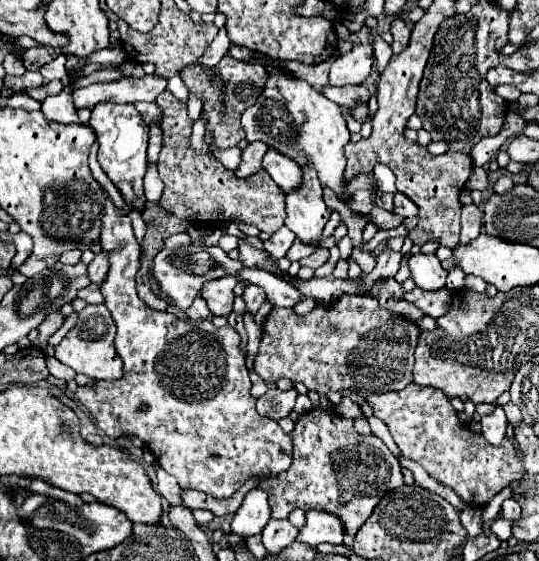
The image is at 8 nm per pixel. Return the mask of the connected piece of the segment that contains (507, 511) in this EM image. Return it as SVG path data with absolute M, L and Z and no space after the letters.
M508 498L502 503L502 517L507 520L518 520L521 516L521 507L513 498Z

